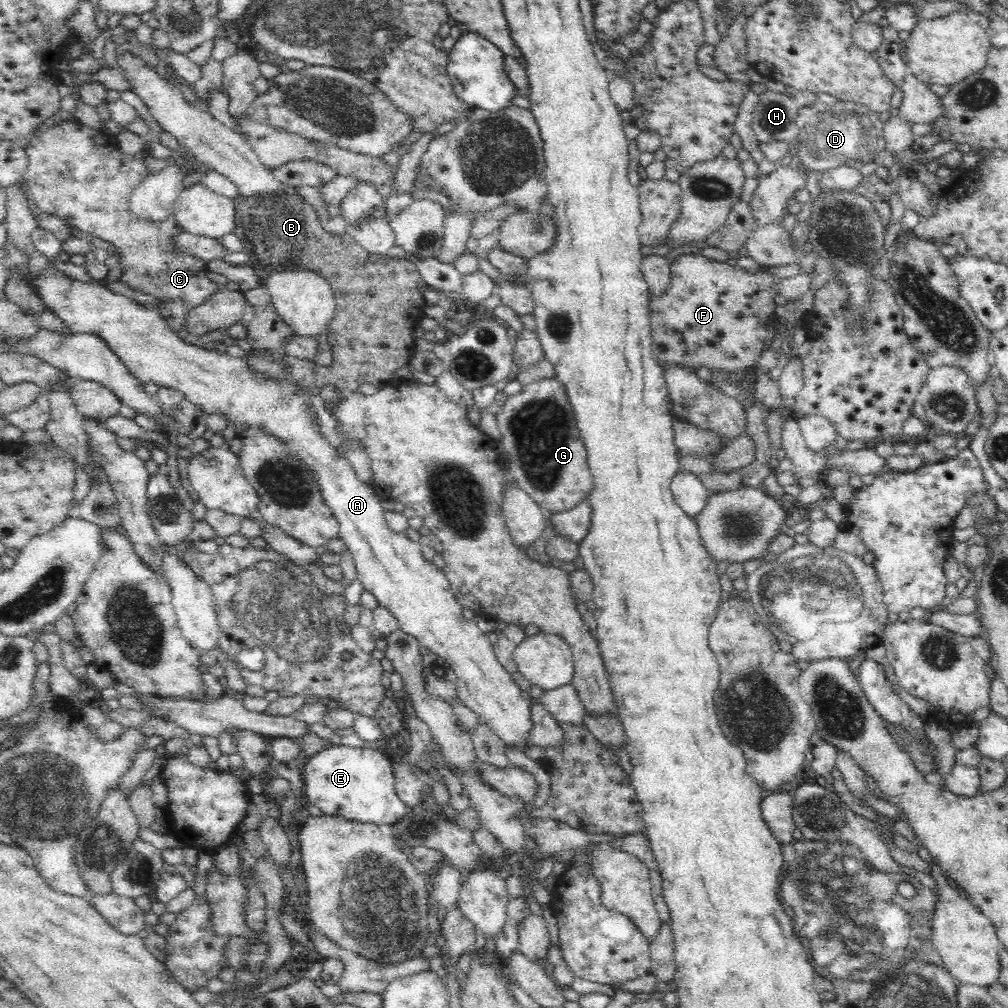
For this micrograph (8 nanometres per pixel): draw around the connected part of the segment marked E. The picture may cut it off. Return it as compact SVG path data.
M327 745L322 751L309 758L302 772L304 796L308 803L315 804L324 814L337 814L350 820L364 823L394 824L406 814L406 803L395 791L393 759L384 755L380 749L369 749L360 746Z

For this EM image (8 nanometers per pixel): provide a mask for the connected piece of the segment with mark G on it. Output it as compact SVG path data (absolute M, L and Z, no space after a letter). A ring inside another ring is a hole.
M543 378L522 386L520 393L502 397L497 405L496 420L501 433L501 443L509 453L508 468L516 485L540 505L545 513L570 510L588 499L594 486L594 477L587 462L587 449L581 440L565 387L556 379Z

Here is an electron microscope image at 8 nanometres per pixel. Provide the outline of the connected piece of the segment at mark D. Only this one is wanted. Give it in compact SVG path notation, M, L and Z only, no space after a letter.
M840 100L834 105L816 101L812 106L799 108L799 135L797 140L790 141L789 152L795 143L796 152L792 153L793 156L799 157L804 166L812 171L829 171L844 164L859 170L862 165L873 162L876 154L885 150L884 127L890 118L889 114L878 113L865 104L850 100Z

